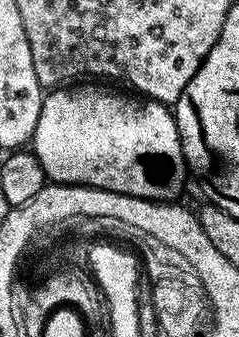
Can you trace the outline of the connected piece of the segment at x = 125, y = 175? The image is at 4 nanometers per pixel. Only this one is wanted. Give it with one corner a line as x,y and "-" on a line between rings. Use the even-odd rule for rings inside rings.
94,83
60,86
43,97
41,118
37,118
37,130
33,137
33,151
48,181
97,186
142,200
174,201
178,197
175,195
183,188
183,179
189,176
174,111
156,100
140,98
135,94
126,96
123,92
110,92
107,88
94,88
91,84

